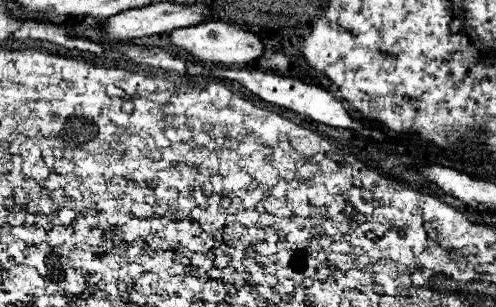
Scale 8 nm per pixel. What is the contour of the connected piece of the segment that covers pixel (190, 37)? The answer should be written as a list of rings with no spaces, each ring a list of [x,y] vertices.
[[[216,20],[186,26],[186,28],[176,28],[170,34],[166,34],[166,38],[172,46],[182,48],[184,52],[188,52],[194,60],[200,60],[202,64],[224,64],[224,66],[250,64],[262,54],[262,40],[256,34],[242,30],[238,26],[226,24],[226,22],[216,22]]]

